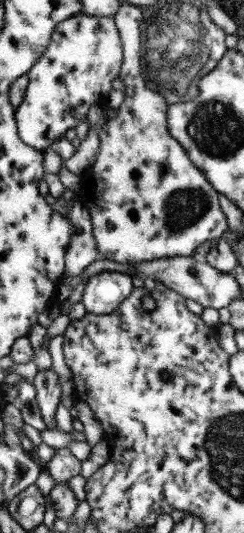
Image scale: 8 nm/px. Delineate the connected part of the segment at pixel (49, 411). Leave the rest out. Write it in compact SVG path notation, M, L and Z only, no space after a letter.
M49 368L49 370L38 372L33 379L33 383L36 387L43 419L48 425L48 429L59 429L57 428L57 419L55 419L55 413L57 413L57 407L61 405L61 395L63 395L59 375Z

